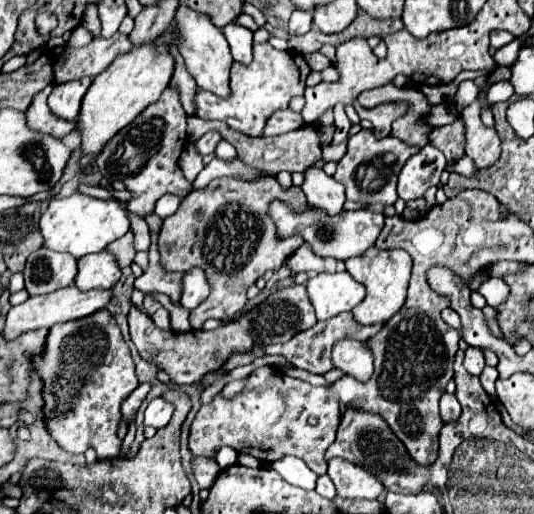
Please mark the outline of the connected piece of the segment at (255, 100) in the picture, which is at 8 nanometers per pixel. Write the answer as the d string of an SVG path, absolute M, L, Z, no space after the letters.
M253 43L253 61L249 65L233 63L231 67L231 99L219 99L217 95L199 91L195 97L197 117L225 121L231 129L243 135L261 137L267 119L277 109L287 109L291 97L303 95L309 73L311 69L301 55L277 51L271 47L271 43Z

